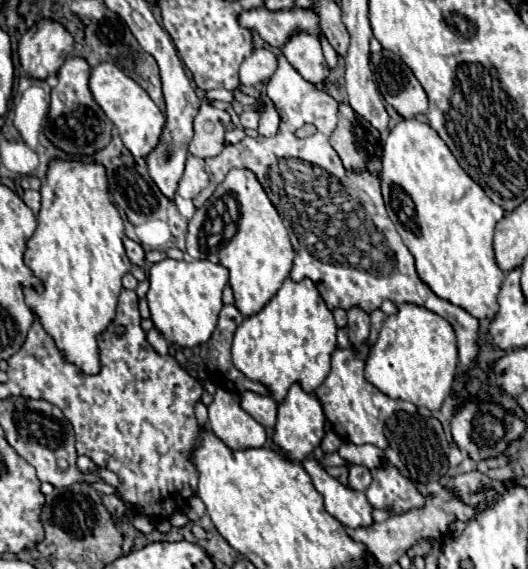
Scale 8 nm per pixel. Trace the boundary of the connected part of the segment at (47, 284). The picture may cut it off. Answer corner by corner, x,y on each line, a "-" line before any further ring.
62,159
52,161
40,193
42,193
42,209
38,213
38,227
32,239
28,239
26,243
24,263
30,267
34,277
40,279
40,283
44,285
44,293
24,291
24,299
26,305
32,309
32,313
36,315
36,319
40,319
48,335
52,335
64,359
76,365
84,375
96,375
100,371
98,335
104,333
106,327
112,323
116,315
118,295
122,291
122,277
132,269
132,263
126,257
122,245
124,223
108,197
106,171
98,163
62,161

